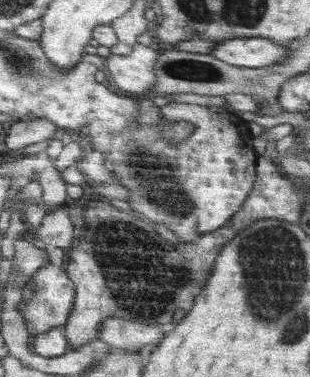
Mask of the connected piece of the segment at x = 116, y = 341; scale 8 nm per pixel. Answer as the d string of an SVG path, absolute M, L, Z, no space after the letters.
M108 318L103 327L98 330L98 337L112 349L138 351L145 345L155 346L169 331L173 325L153 324L141 325L139 323L121 322L117 318Z

